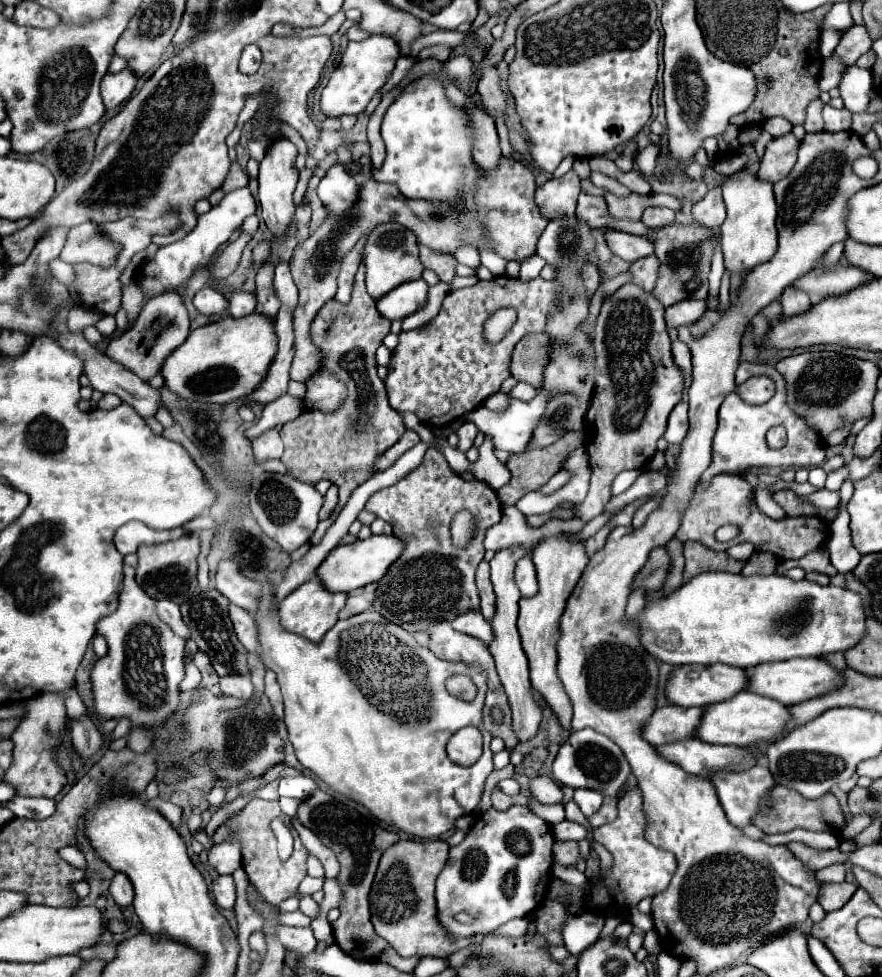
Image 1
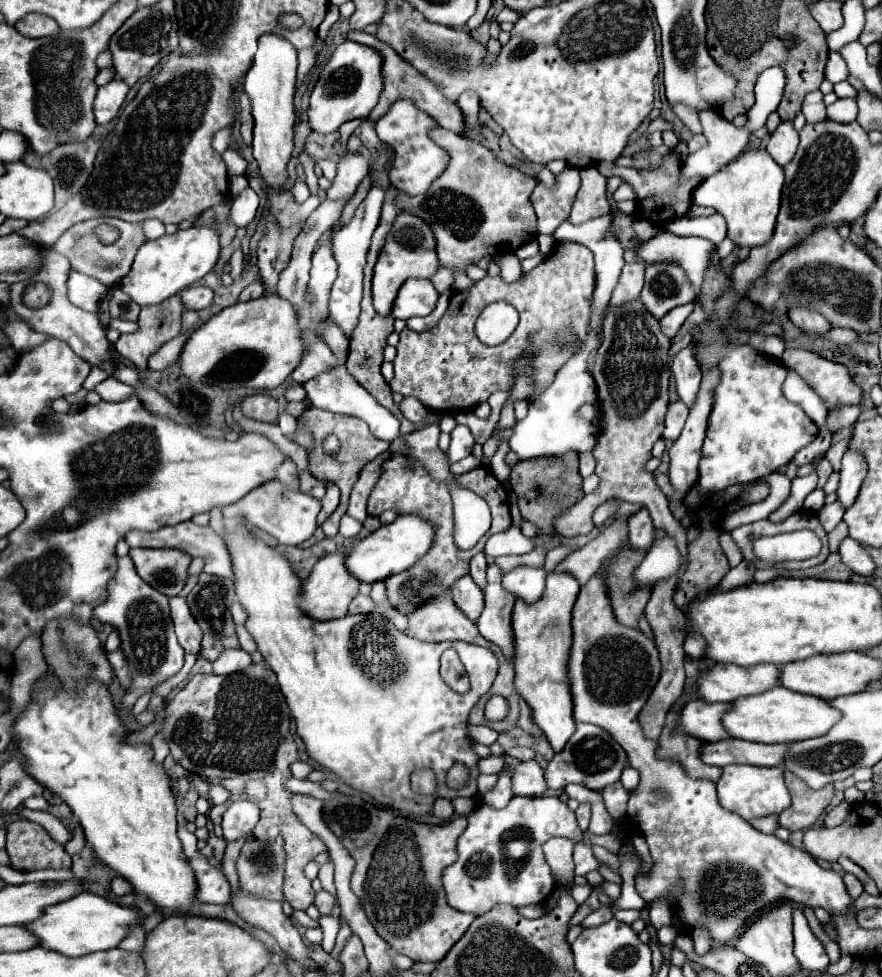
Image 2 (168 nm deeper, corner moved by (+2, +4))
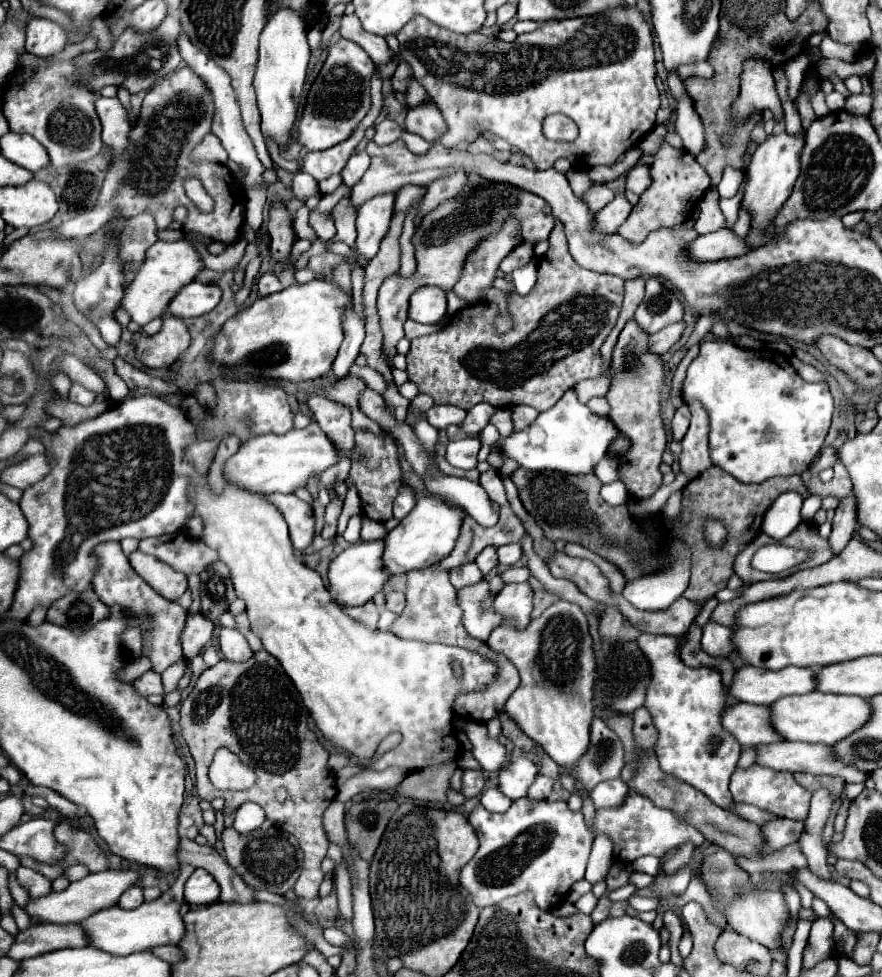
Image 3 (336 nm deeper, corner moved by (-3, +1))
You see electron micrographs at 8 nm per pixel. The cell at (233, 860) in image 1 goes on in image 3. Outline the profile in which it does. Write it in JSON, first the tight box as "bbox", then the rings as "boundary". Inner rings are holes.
{"bbox":[234,802,266,832],"boundary":[[[244,802],[240,808],[238,808],[238,814],[236,814],[236,822],[234,822],[234,828],[238,832],[252,832],[256,828],[260,828],[264,824],[266,816],[264,816],[264,810],[254,804],[254,802]]]}

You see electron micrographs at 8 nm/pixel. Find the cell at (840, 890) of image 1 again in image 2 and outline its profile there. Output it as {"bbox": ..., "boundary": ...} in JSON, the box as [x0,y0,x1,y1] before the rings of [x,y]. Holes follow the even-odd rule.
{"bbox":[843,875,863,899],"boundary":[[[845,875],[843,877],[843,881],[845,881],[845,885],[847,885],[847,891],[849,891],[849,895],[853,897],[853,899],[857,899],[861,893],[863,893],[863,885],[859,883],[859,879],[855,877],[855,875]]]}

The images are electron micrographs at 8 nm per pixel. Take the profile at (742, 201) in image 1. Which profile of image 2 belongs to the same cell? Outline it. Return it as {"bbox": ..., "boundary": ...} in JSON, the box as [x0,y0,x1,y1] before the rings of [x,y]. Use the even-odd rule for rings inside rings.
{"bbox":[693,149,783,247],"boundary":[[[753,149],[741,153],[725,169],[701,181],[693,191],[693,203],[701,207],[713,207],[727,221],[727,237],[739,247],[761,247],[775,231],[775,219],[781,203],[783,167],[779,167],[765,149]]]}

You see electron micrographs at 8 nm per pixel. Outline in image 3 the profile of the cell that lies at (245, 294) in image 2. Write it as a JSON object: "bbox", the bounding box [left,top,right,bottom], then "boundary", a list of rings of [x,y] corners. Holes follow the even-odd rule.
{"bbox":[258,272,284,296],"boundary":[[[270,272],[262,274],[260,280],[258,280],[258,292],[260,292],[260,296],[270,296],[274,292],[280,292],[282,288],[284,286],[280,284],[280,280],[274,274],[270,274]]]}

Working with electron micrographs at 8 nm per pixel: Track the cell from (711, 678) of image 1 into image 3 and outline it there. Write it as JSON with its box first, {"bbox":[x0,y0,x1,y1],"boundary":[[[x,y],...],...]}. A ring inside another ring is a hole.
{"bbox":[730,666,816,706],"boundary":[[[742,666],[734,676],[730,694],[740,702],[770,706],[784,696],[814,692],[816,686],[816,672],[812,668],[788,666],[774,672],[756,666]]]}

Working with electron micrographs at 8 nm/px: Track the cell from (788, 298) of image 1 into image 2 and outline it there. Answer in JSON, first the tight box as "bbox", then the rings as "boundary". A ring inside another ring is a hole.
{"bbox":[787,307,829,333],"boundary":[[[791,307],[787,311],[789,319],[793,321],[795,327],[803,329],[803,331],[817,331],[817,333],[827,333],[829,331],[829,321],[825,321],[825,317],[815,311],[815,309],[809,309],[809,307]]]}

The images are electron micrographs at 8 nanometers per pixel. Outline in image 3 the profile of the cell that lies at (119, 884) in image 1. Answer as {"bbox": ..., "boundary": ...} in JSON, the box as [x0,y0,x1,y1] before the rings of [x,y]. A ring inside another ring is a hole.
{"bbox":[118,886,144,910],"boundary":[[[132,886],[132,888],[128,888],[128,890],[120,896],[118,906],[124,908],[124,910],[134,910],[134,908],[138,908],[142,902],[144,902],[144,898],[142,898],[142,888],[140,888],[140,886]]]}

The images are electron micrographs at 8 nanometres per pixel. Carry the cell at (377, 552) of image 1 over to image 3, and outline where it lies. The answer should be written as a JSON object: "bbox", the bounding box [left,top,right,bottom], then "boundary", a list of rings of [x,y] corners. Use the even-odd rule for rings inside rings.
{"bbox":[382,496,466,574],"boundary":[[[424,496],[416,502],[414,510],[386,536],[386,552],[382,556],[384,568],[394,574],[406,574],[410,568],[424,568],[426,564],[440,562],[446,558],[460,536],[462,520],[466,512],[462,508],[450,506],[434,496]]]}

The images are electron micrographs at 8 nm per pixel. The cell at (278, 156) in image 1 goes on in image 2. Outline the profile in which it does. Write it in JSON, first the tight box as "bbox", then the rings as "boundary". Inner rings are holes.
{"bbox":[243,35,297,191],"boundary":[[[263,35],[259,39],[259,49],[255,53],[253,67],[245,75],[243,91],[251,97],[255,137],[253,137],[253,157],[259,165],[259,175],[269,189],[285,191],[289,181],[287,163],[293,153],[293,95],[295,95],[295,73],[297,73],[297,51],[285,39],[277,35]]]}

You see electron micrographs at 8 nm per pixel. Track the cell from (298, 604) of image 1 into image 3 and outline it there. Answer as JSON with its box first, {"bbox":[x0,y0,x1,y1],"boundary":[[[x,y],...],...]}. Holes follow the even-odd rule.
{"bbox":[328,540,390,606],"boundary":[[[384,540],[356,542],[356,544],[350,544],[340,556],[334,558],[328,570],[328,578],[330,578],[330,590],[340,606],[360,606],[372,600],[372,596],[384,588],[384,584],[390,578],[390,574],[382,564],[384,548],[386,548]]]}

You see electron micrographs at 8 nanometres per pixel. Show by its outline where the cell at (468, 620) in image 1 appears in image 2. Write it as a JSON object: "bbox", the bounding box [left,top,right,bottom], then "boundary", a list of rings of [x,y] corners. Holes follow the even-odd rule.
{"bbox":[451,575,483,621],"boundary":[[[469,575],[455,581],[455,585],[451,589],[451,597],[453,597],[455,605],[471,621],[477,621],[477,617],[481,615],[481,609],[483,609],[483,593],[481,593],[481,589],[477,589],[477,585],[473,583],[473,579]]]}

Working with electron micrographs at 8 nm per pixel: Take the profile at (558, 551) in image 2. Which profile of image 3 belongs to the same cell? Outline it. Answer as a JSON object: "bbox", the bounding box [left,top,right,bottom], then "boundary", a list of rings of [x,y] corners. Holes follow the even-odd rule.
{"bbox":[502,568,530,584],"boundary":[[[508,568],[504,574],[502,574],[502,582],[504,584],[512,584],[512,582],[526,582],[530,576],[530,570],[528,568]]]}

